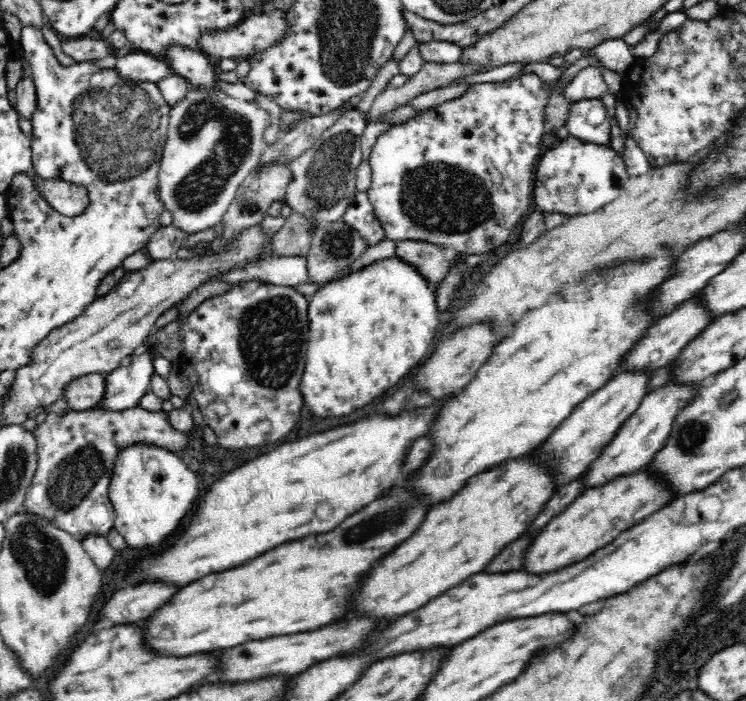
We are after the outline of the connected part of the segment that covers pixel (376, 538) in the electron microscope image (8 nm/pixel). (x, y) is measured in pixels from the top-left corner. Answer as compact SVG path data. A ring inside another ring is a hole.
M398 494L392 498L376 500L372 506L366 506L362 512L346 518L340 526L326 534L310 536L300 542L288 542L278 546L256 560L246 562L236 570L226 570L220 574L210 574L206 578L194 580L190 586L180 588L166 604L156 608L142 626L142 646L158 656L194 656L202 652L226 650L254 640L266 640L274 636L288 636L298 632L310 632L316 626L328 624L332 618L340 616L348 598L358 588L358 580L364 572L386 552L406 540L426 516L424 506L414 502L410 494Z

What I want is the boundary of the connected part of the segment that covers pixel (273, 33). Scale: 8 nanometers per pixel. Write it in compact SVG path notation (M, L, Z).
M274 10L269 15L263 12L246 17L238 26L230 29L206 29L198 37L197 46L210 58L248 59L259 50L273 44L285 33L285 22L282 10Z

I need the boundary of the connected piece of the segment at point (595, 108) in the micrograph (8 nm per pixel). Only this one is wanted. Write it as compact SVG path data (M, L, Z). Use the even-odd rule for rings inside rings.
M601 98L582 99L569 104L563 133L582 141L608 145L610 119Z

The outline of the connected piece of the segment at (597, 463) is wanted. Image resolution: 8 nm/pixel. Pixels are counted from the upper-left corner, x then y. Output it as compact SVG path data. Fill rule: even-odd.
M670 382L644 395L640 406L623 422L622 426L618 427L616 434L610 442L606 443L598 458L590 462L590 470L586 470L586 474L582 476L584 491L604 486L620 478L618 474L630 476L644 468L651 461L654 453L665 445L674 417L683 406L686 406L686 403L690 402L697 388L698 386L684 386Z

